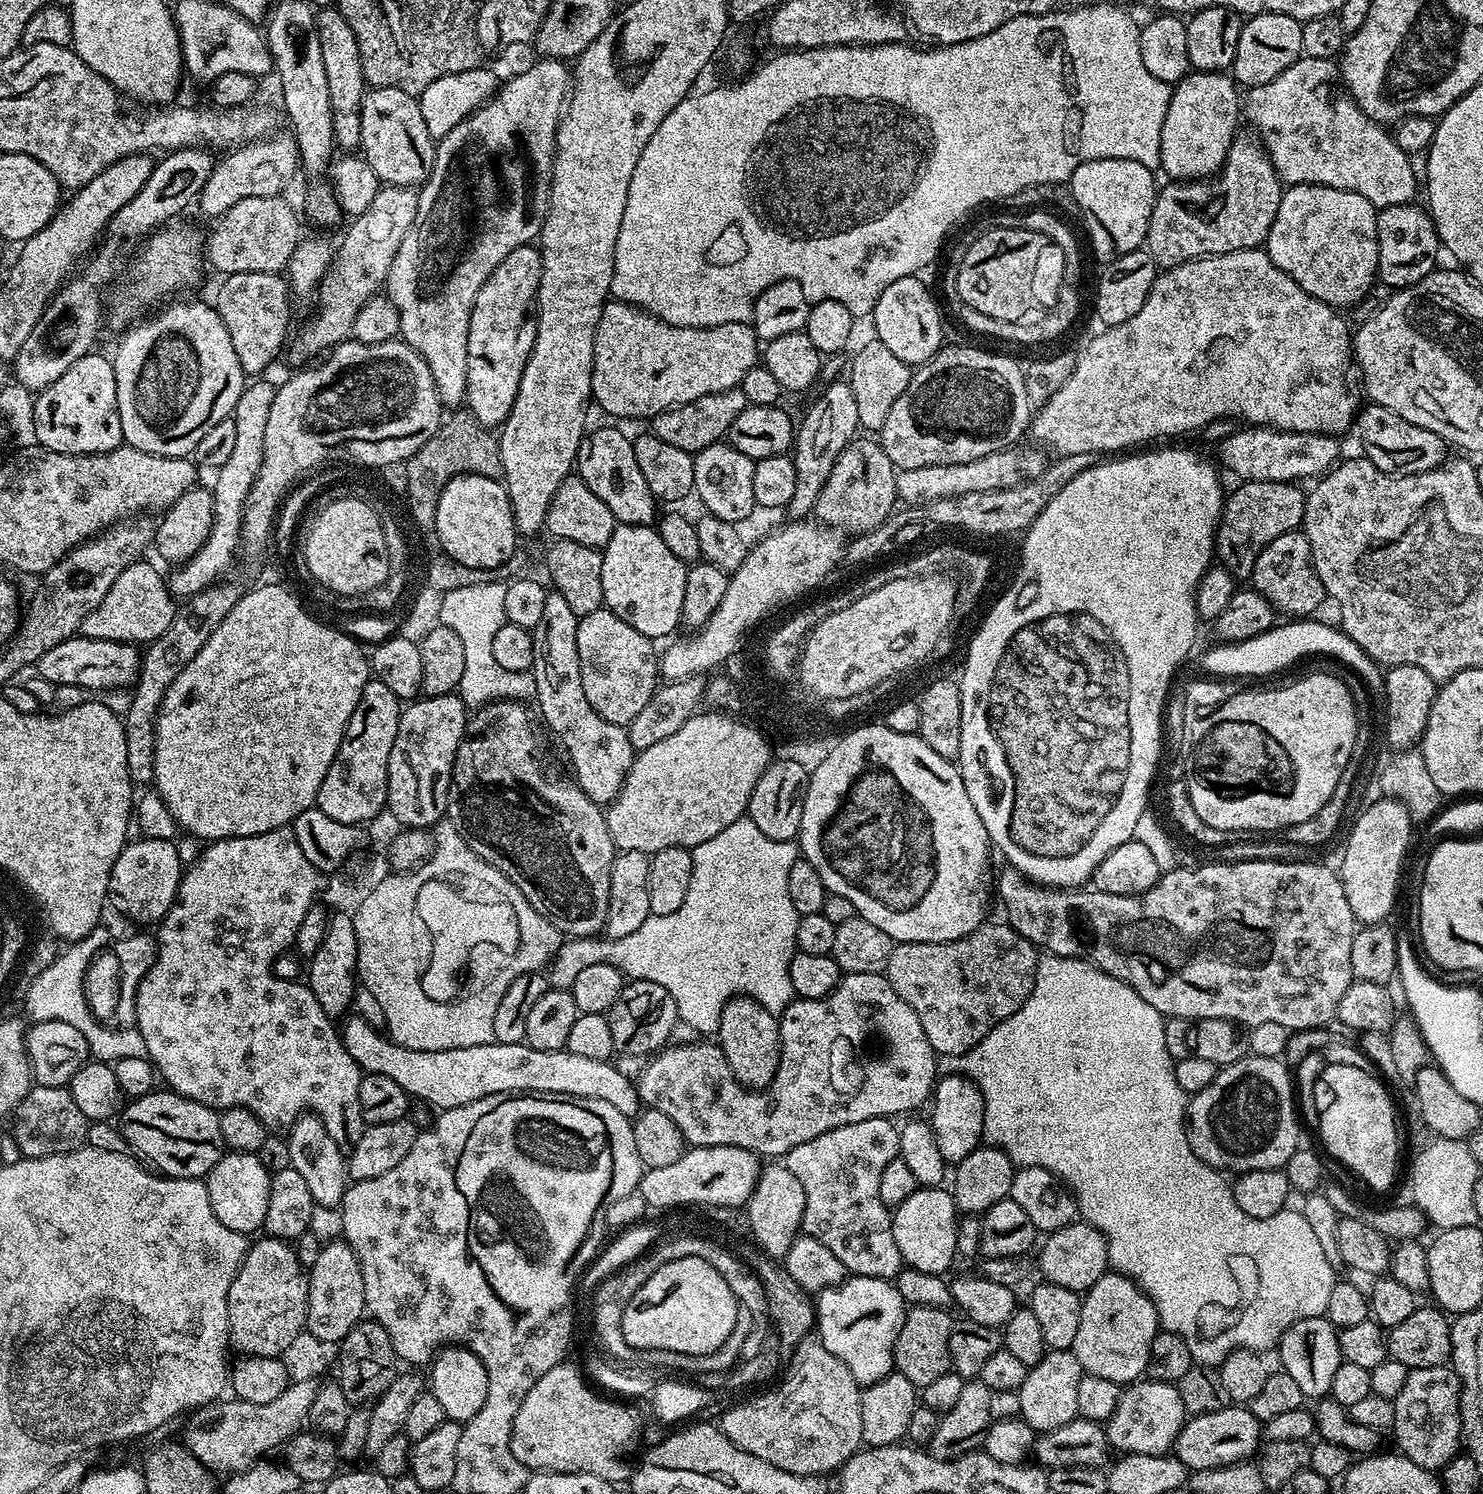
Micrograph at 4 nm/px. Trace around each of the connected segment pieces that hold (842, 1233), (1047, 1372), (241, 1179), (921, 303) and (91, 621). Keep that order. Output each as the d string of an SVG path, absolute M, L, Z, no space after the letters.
M879 1116L866 1118L866 1122L854 1122L850 1126L826 1130L826 1134L818 1134L818 1138L810 1138L810 1142L802 1142L802 1146L791 1148L782 1162L790 1174L798 1178L806 1194L803 1235L818 1238L818 1242L827 1246L838 1257L838 1262L846 1266L849 1274L895 1281L906 1265L898 1250L898 1242L894 1242L892 1212L882 1202L882 1198L878 1198L882 1170L886 1170L887 1164L900 1155L900 1133L897 1125L892 1124L895 1123L891 1119Z
M1054 1348L1045 1351L1044 1357L1029 1367L1026 1378L1018 1389L1021 1402L1019 1419L1027 1422L1037 1434L1058 1430L1058 1426L1066 1426L1066 1422L1077 1419L1080 1416L1078 1382L1081 1375L1078 1358L1069 1349Z
M225 1151L224 1157L208 1171L206 1183L210 1206L222 1226L230 1226L230 1230L245 1234L253 1234L252 1232L256 1231L259 1233L263 1229L270 1202L272 1177L255 1152Z
M900 280L893 284L888 292L882 292L882 298L872 311L871 321L875 328L875 339L882 342L902 362L910 366L919 366L927 362L935 353L939 352L941 346L938 345L939 324L937 324L936 310L932 307L929 297L933 290L924 292L924 288L914 280Z
M144 563L132 564L126 570L122 570L122 574L118 574L106 598L102 598L100 605L86 618L83 635L144 646L157 640L168 629L170 622L176 617L177 605L172 605L174 597L165 577L160 577L158 569Z

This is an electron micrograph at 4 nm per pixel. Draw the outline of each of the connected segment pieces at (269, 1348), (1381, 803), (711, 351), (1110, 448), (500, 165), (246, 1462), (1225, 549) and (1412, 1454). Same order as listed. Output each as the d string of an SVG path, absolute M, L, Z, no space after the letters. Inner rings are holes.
M265 1235L264 1240L260 1240L249 1247L248 1253L244 1256L244 1261L240 1263L238 1274L234 1278L234 1282L230 1282L230 1294L228 1295L228 1338L233 1349L237 1348L237 1353L246 1356L274 1356L280 1358L286 1346L298 1337L300 1332L305 1331L305 1320L307 1318L307 1288L308 1277L306 1275L305 1265L301 1264L296 1256L295 1247L287 1240L277 1240L275 1236Z
M1396 798L1376 800L1356 820L1348 845L1344 848L1344 861L1338 864L1338 875L1346 890L1346 902L1354 910L1361 925L1382 924L1389 919L1396 904L1396 887L1400 884L1400 871L1404 868L1404 855L1412 840L1414 823L1407 807Z
M613 299L605 303L594 334L591 399L602 411L609 412L612 416L621 416L624 420L631 416L651 418L665 408L694 402L694 398L739 388L742 378L746 378L746 370L757 367L757 364L758 341L751 323L723 324L709 328L675 328L635 304Z
M1263 247L1251 248L1250 250L1234 250L1230 254L1218 254L1217 256L1203 256L1197 260L1190 262L1182 262L1173 268L1163 269L1157 275L1154 286L1150 290L1150 294L1146 298L1146 302L1142 306L1142 310L1138 310L1138 314L1134 314L1134 318L1130 318L1121 324L1114 324L1103 329L1104 333L1101 336L1096 336L1084 348L1084 353L1076 360L1076 365L1071 365L1066 382L1055 394L1052 395L1044 404L1039 405L1038 411L1032 417L1030 425L1030 436L1033 436L1045 449L1053 448L1055 455L1066 456L1072 454L1088 454L1094 451L1099 454L1120 454L1125 450L1135 449L1137 446L1148 446L1153 442L1160 442L1163 436L1184 436L1187 432L1196 432L1199 428L1204 428L1207 424L1212 424L1215 420L1240 420L1236 422L1243 422L1248 426L1267 426L1270 428L1280 428L1284 432L1324 432L1327 436L1336 436L1344 432L1349 427L1353 427L1354 421L1358 415L1358 409L1361 407L1362 400L1354 389L1348 385L1348 364L1353 363L1354 357L1352 354L1352 336L1350 335L1350 328L1348 332L1348 324L1343 320L1341 313L1337 309L1331 308L1326 302L1322 302L1318 298L1314 298L1310 294L1306 294L1306 290L1302 290L1302 286L1298 286L1298 282L1294 282L1294 278L1287 276L1282 270L1278 270L1278 266L1274 266L1274 262L1268 256L1267 251Z
M537 59L537 64L529 66L525 72L512 76L508 81L499 85L494 99L484 107L470 113L458 126L450 130L450 134L439 137L435 145L432 172L419 189L418 210L414 214L414 222L410 230L406 230L406 238L402 238L402 246L398 246L398 254L394 254L394 262L390 266L390 274L386 281L386 295L398 309L400 330L399 339L410 345L418 355L430 366L436 379L436 389L440 392L440 402L445 409L456 410L465 403L466 394L466 338L470 330L470 314L474 306L474 298L478 298L478 290L498 270L502 258L510 254L510 250L518 250L518 246L532 244L540 235L540 227L544 224L544 216L548 213L548 195L552 193L552 167L556 161L556 131L560 125L561 115L566 107L566 97L570 92L570 85L574 79L569 65L562 60Z
M315 1379L289 1383L288 1389L274 1402L246 1402L235 1398L225 1399L211 1409L212 1421L204 1424L200 1414L196 1414L184 1432L182 1443L213 1474L231 1474L246 1470L257 1460L272 1454L288 1443L295 1434L305 1427L308 1411L314 1403L318 1384ZM225 1403L225 1404L224 1404ZM217 1407L217 1408L216 1408ZM216 1408L216 1409L215 1409Z
M1245 480L1235 485L1237 488L1227 493L1224 508L1220 512L1220 525L1216 527L1215 559L1222 567L1244 582L1251 577L1258 554L1287 532L1295 532L1303 525L1306 507L1305 489L1293 482L1254 482Z
M1443 1364L1411 1369L1402 1386L1402 1394L1396 1396L1392 1405L1394 1422L1390 1432L1396 1435L1399 1455L1410 1458L1410 1462L1418 1462L1418 1466L1426 1470L1436 1472L1461 1451L1462 1389L1455 1368Z

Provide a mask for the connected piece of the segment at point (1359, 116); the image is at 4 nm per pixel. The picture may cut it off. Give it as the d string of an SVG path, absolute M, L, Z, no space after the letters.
M1301 55L1290 67L1282 70L1278 78L1257 88L1247 89L1242 100L1242 116L1256 129L1255 135L1267 152L1274 170L1285 185L1321 184L1334 190L1346 190L1362 194L1373 208L1389 208L1399 204L1411 204L1416 197L1416 172L1412 169L1409 153L1396 145L1375 120L1369 120L1356 101L1348 95L1338 79L1336 60L1323 60Z

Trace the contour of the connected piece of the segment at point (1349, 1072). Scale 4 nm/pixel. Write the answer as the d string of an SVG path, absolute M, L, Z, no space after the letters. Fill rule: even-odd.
M1325 1063L1322 1084L1332 1091L1332 1101L1325 1108L1323 1105L1318 1129L1325 1150L1342 1167L1349 1168L1366 1187L1384 1192L1396 1180L1400 1136L1396 1133L1396 1108L1384 1089L1385 1081L1371 1074L1356 1064Z

